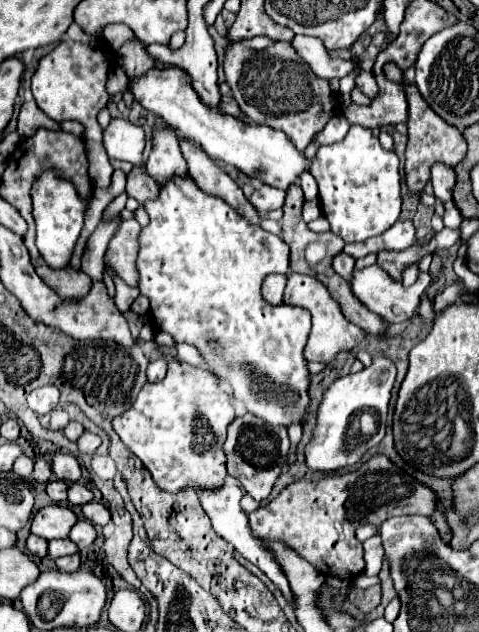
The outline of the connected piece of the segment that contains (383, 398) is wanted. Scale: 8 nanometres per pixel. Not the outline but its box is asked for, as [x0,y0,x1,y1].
[305,354,397,472]

